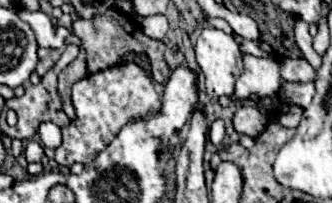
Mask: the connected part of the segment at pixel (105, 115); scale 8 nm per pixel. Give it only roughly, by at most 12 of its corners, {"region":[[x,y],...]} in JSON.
{"region":[[135,63],[83,77],[57,163],[91,163],[161,97]]}

